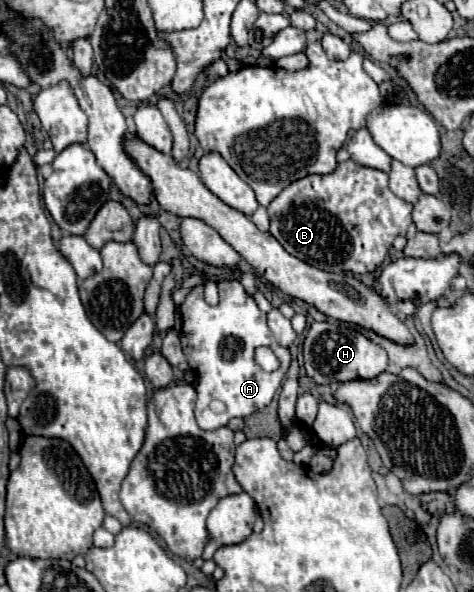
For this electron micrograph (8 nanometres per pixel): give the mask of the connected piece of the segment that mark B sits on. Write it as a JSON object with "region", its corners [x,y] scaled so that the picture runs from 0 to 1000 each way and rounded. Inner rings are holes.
{"region":[[[730,270],[713,277],[700,294],[654,294],[616,307],[565,345],[565,365],[570,395],[595,412],[608,429],[624,432],[629,439],[684,459],[772,463],[793,456],[810,443],[827,405],[844,395],[857,395],[861,382],[869,378],[869,348],[823,324],[814,291]]]}

